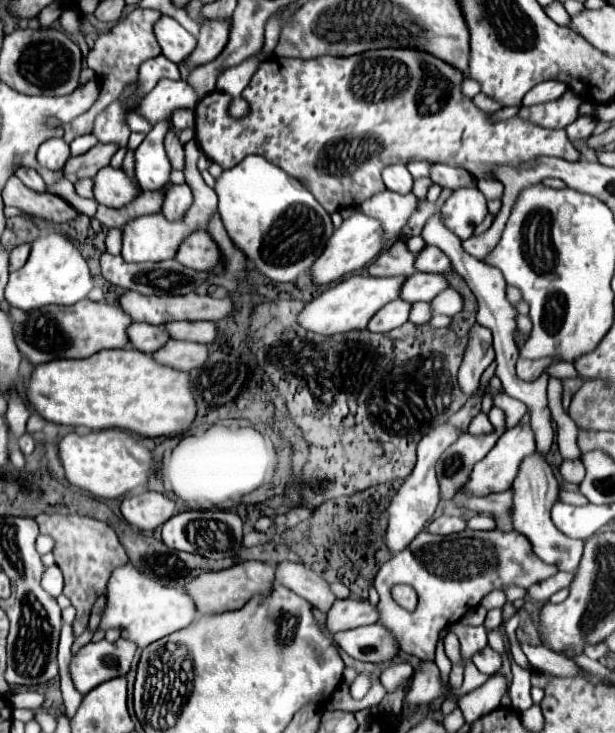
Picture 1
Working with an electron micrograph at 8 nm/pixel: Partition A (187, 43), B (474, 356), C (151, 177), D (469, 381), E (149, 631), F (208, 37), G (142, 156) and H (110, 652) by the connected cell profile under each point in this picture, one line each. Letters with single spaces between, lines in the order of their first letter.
A
B D
C G
E
F
H

